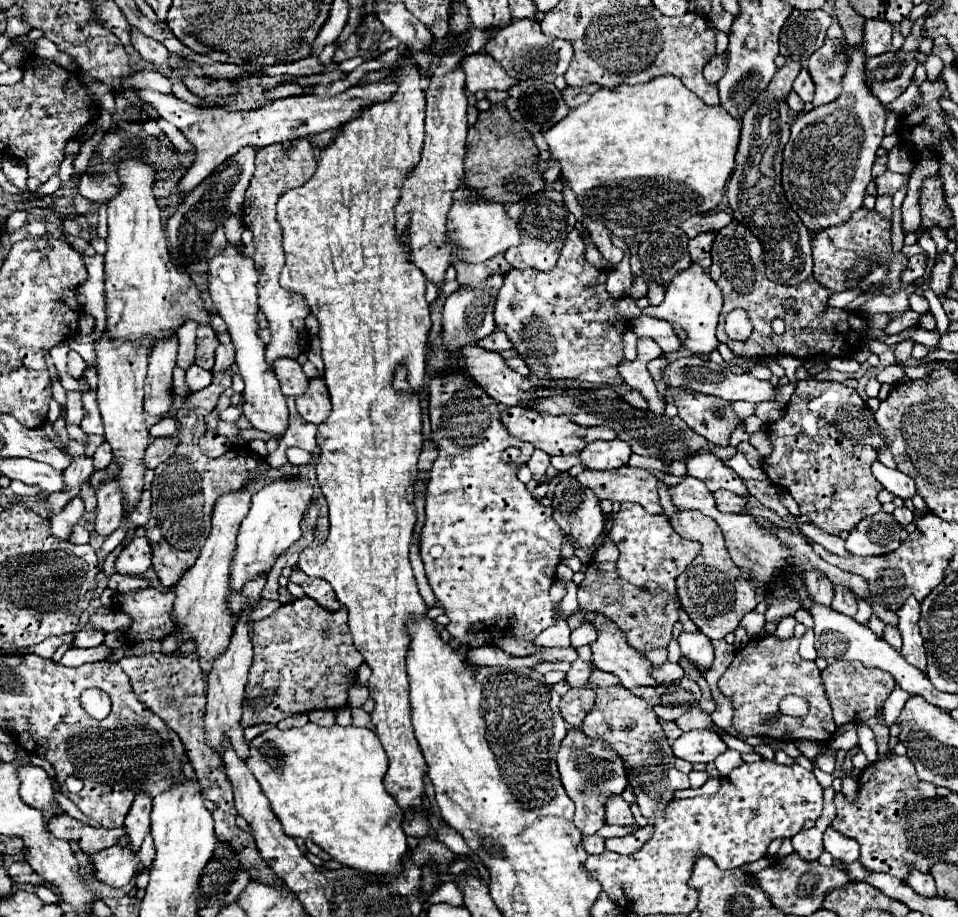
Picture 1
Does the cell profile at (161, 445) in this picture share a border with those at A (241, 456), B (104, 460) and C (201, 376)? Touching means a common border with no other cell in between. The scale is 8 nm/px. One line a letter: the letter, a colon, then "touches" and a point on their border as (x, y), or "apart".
A: touches (168, 458)
B: apart
C: apart

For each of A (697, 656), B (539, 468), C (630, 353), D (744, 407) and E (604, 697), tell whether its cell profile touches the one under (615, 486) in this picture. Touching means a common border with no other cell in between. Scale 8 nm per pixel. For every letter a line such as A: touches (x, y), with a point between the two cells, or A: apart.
A: apart
B: apart
C: apart
D: apart
E: apart

